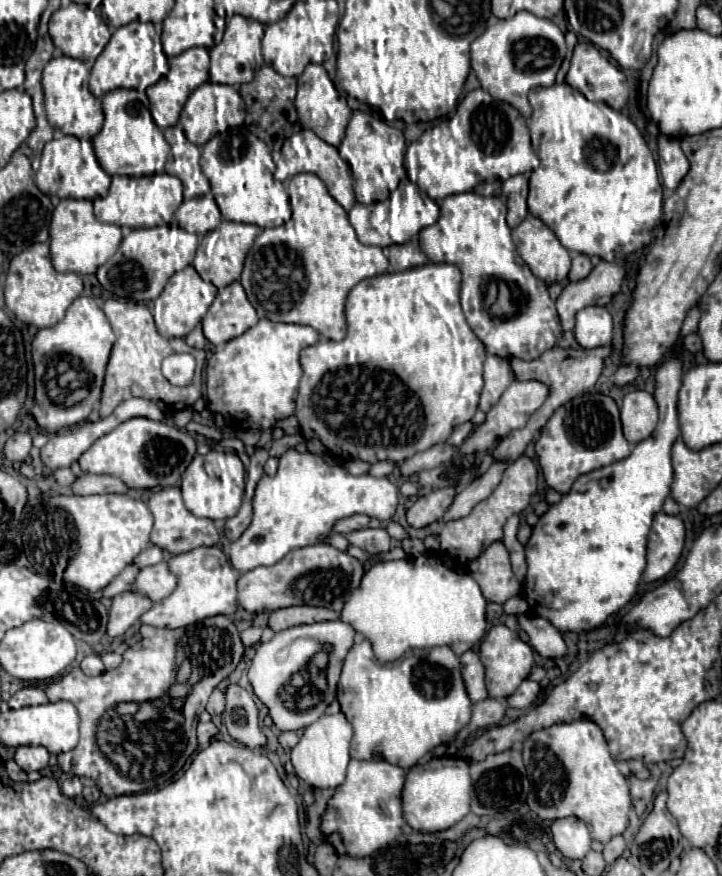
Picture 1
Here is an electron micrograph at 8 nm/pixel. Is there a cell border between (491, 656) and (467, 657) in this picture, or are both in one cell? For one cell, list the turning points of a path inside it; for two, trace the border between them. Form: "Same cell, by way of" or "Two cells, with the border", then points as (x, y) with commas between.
Two cells, with the border (479, 654), (480, 660), (482, 661), (482, 664), (485, 668), (485, 687), (488, 689), (489, 697)

